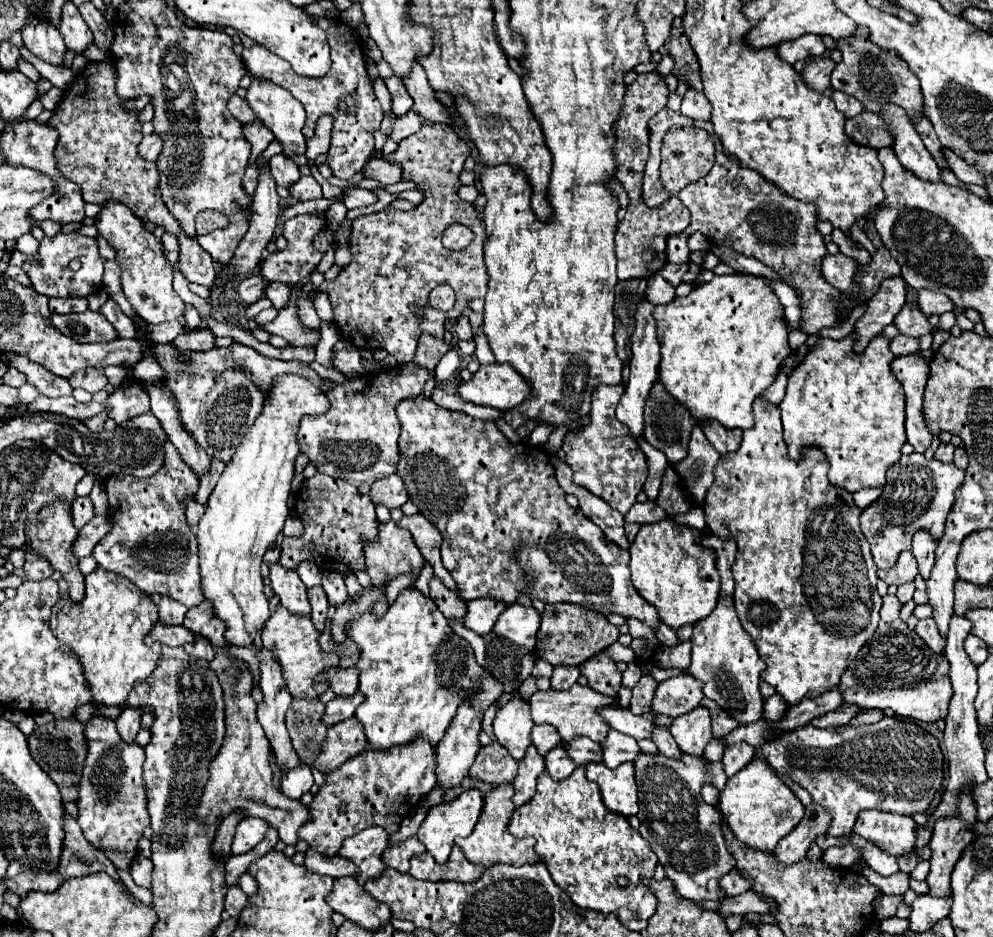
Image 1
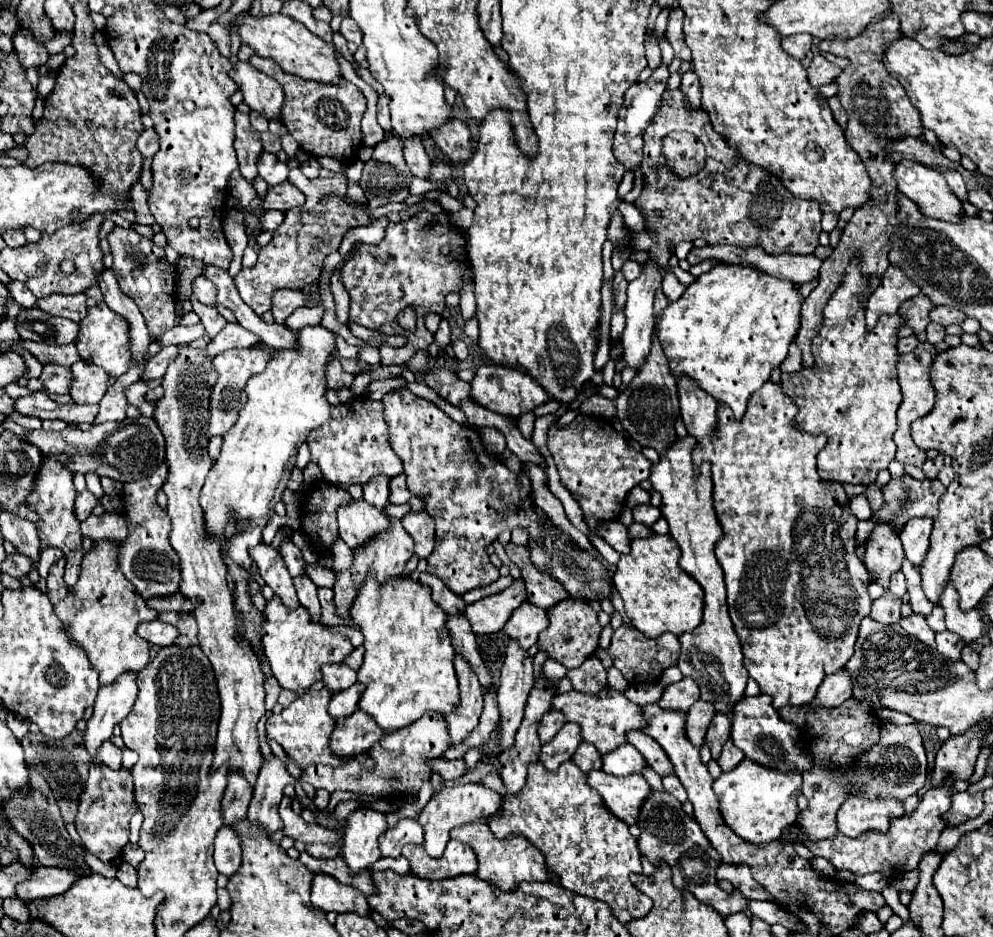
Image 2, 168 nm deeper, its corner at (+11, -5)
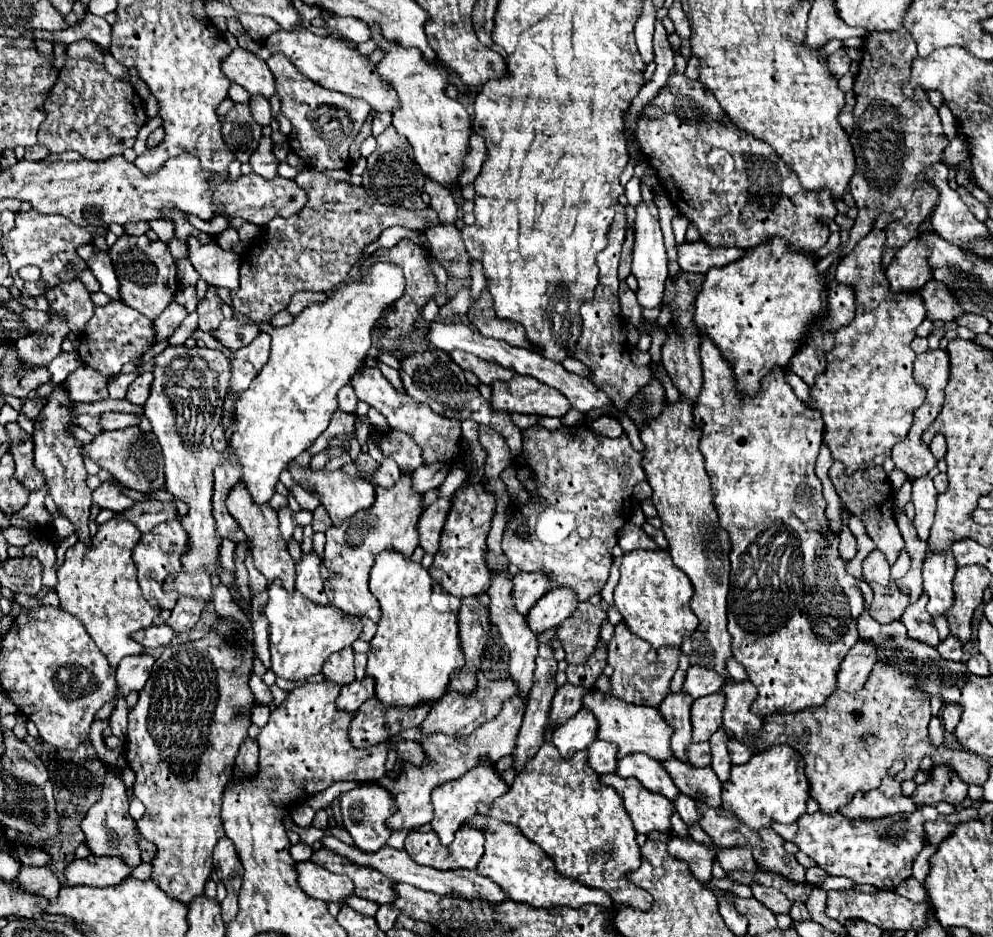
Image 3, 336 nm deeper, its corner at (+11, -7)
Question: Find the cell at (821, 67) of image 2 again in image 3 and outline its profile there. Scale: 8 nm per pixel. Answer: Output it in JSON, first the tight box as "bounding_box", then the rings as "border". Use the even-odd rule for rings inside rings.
{"bounding_box":[827,49,851,79],"border":[[[839,49],[827,57],[827,67],[835,79],[841,79],[849,71],[849,63],[851,63],[851,59],[847,57],[847,53],[843,49]]]}

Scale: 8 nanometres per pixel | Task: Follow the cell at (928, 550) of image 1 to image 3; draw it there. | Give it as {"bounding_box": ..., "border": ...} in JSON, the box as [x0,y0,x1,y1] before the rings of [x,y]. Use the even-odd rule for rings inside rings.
{"bounding_box":[913,477,937,541],"border":[[[931,477],[915,479],[913,481],[913,503],[915,503],[913,525],[921,541],[927,541],[929,537],[929,529],[935,519],[935,501],[937,501],[937,491],[933,487]]]}

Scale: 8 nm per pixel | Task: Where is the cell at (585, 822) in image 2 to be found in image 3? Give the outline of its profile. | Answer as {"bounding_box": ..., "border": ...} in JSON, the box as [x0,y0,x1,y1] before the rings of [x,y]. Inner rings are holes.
{"bounding_box":[483,741,653,911],"border":[[[547,741],[547,745],[541,747],[541,753],[529,759],[529,765],[525,765],[525,769],[515,777],[509,791],[493,801],[493,807],[487,809],[483,815],[519,827],[529,841],[537,843],[555,861],[555,869],[559,875],[575,879],[591,889],[609,893],[613,905],[617,907],[627,905],[639,911],[649,911],[653,907],[653,897],[627,879],[631,871],[639,869],[641,861],[639,845],[635,841],[637,833],[633,825],[629,825],[629,815],[625,813],[625,809],[621,809],[621,799],[617,797],[617,793],[613,793],[613,789],[609,789],[607,785],[601,785],[597,777],[599,775],[595,775],[593,769],[585,765],[585,751],[575,753],[569,761],[565,761],[563,757],[557,757],[557,749],[553,749],[553,745],[549,745]]]}

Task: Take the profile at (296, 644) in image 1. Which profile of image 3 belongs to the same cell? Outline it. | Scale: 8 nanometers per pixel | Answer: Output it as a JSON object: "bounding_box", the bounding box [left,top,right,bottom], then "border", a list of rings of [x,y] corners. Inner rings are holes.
{"bounding_box":[263,585,363,681],"border":[[[269,585],[269,603],[265,605],[263,615],[269,621],[271,671],[287,681],[305,681],[307,677],[321,673],[323,663],[333,653],[351,647],[363,629],[361,621],[345,621],[337,607],[321,607],[301,597],[297,591],[289,597],[281,585]]]}

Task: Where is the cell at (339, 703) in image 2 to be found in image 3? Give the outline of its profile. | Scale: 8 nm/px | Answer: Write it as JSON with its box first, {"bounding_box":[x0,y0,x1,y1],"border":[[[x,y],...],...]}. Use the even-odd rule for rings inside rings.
{"bounding_box":[337,677,375,713],"border":[[[365,677],[361,681],[353,681],[345,687],[341,687],[341,693],[337,697],[337,709],[343,709],[347,713],[355,713],[361,703],[371,699],[375,693],[375,681],[371,677]]]}

